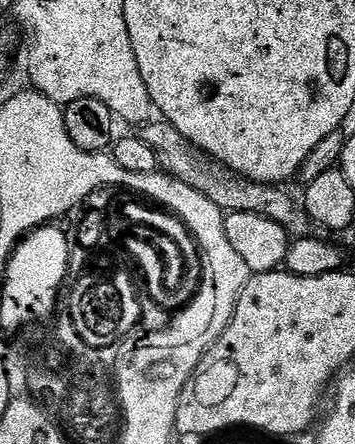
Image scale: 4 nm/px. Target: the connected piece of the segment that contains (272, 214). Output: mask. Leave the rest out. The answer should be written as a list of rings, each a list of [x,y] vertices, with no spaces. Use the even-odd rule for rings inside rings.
[[[151,121],[141,128],[140,134],[144,141],[148,141],[152,153],[156,153],[156,161],[165,174],[184,181],[184,185],[192,185],[192,189],[204,193],[204,197],[208,197],[208,201],[214,202],[222,212],[256,213],[260,217],[268,217],[268,221],[276,221],[276,225],[285,227],[291,236],[302,237],[307,234],[307,216],[300,210],[299,204],[297,207],[282,192],[281,186],[257,183],[228,169],[196,145],[192,145],[192,141],[188,141],[188,137],[184,137],[184,133],[180,133],[180,129],[176,129],[171,123]]]

